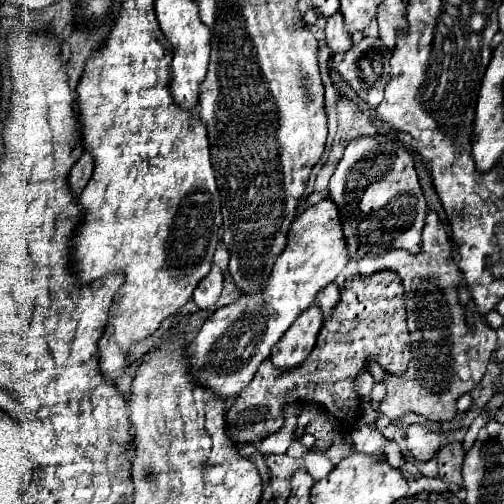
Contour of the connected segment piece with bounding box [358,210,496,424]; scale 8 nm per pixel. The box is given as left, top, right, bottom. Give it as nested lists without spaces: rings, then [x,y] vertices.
[[[428,212],[422,230],[422,248],[416,256],[402,248],[390,248],[378,256],[362,256],[358,260],[358,272],[370,276],[382,268],[394,270],[402,276],[408,302],[408,328],[410,334],[420,334],[418,354],[408,364],[408,370],[400,376],[386,376],[388,396],[380,404],[380,410],[388,418],[400,418],[400,414],[416,412],[432,422],[450,422],[456,414],[456,400],[474,390],[496,350],[496,332],[486,324],[484,318],[476,318],[472,326],[466,322],[464,306],[458,302],[458,280],[462,278],[458,266],[450,256],[450,240],[436,212]]]

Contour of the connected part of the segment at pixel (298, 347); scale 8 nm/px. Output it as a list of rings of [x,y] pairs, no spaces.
[[[314,302],[294,320],[294,324],[272,348],[272,354],[270,354],[272,364],[278,368],[300,366],[300,362],[304,362],[306,356],[312,352],[322,324],[324,324],[324,318],[322,318],[320,306],[318,302]]]

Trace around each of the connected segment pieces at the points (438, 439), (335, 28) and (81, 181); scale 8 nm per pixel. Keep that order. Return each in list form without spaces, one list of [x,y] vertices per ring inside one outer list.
[[[412,424],[412,430],[404,430],[404,438],[406,446],[402,448],[402,456],[410,456],[418,462],[428,462],[446,442],[450,444],[448,434],[440,436],[438,432],[432,432],[422,424]]]
[[[338,10],[334,16],[328,18],[324,32],[326,32],[328,46],[330,46],[334,52],[344,52],[344,50],[348,50],[348,46],[352,44],[352,36],[350,36],[350,32],[344,28],[344,18],[342,18],[342,12],[340,12],[340,10]]]
[[[84,152],[82,158],[80,158],[80,160],[76,162],[76,166],[72,168],[70,176],[68,176],[68,182],[70,182],[70,188],[72,188],[74,194],[82,192],[82,188],[84,188],[84,186],[88,184],[88,180],[90,180],[92,172],[94,172],[94,160],[92,160],[90,154]]]

